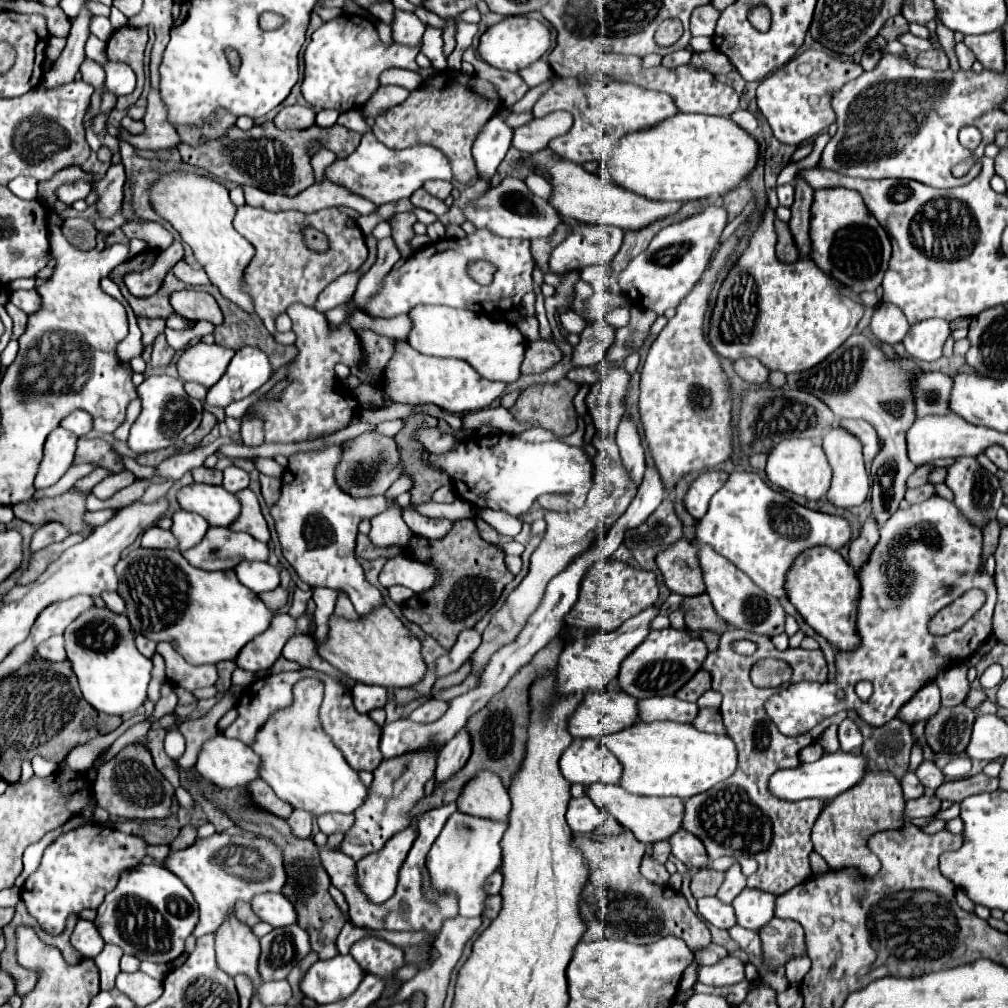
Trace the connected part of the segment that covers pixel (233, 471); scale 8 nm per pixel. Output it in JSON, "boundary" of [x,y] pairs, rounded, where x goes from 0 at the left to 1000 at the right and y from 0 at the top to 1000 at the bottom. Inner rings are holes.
{"boundary":[[[228,461],[228,463],[222,465],[222,479],[220,481],[228,489],[236,489],[236,487],[244,485],[246,479],[248,479],[248,473],[246,473],[246,469],[242,465],[236,465],[232,461]]]}

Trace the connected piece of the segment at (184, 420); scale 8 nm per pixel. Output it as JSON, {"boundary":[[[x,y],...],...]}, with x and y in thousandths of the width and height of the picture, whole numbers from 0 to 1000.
{"boundary":[[[151,372],[137,382],[137,392],[141,396],[141,410],[133,418],[127,434],[127,443],[133,449],[149,449],[179,439],[198,422],[200,400],[183,390],[183,378],[179,376],[171,376],[167,372]]]}

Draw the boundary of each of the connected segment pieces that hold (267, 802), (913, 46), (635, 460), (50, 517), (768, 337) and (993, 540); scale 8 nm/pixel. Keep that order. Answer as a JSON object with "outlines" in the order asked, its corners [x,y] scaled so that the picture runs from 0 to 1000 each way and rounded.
{"outlines":[[[[252,775],[246,781],[246,785],[248,785],[248,791],[250,791],[250,797],[260,805],[266,805],[266,807],[270,807],[274,811],[280,811],[280,813],[286,813],[292,805],[290,799],[286,799],[284,795],[278,795],[274,791],[274,787],[270,785],[270,781],[262,775]]],[[[899,33],[897,37],[891,37],[893,43],[897,43],[901,47],[901,51],[923,51],[925,43],[921,39],[911,39],[905,33]]],[[[617,414],[617,420],[613,422],[611,439],[615,443],[615,453],[617,453],[619,465],[623,467],[623,471],[627,473],[631,483],[635,483],[637,473],[639,473],[639,465],[641,465],[639,443],[635,439],[635,432],[633,432],[631,422],[623,414]]],[[[67,487],[54,495],[40,495],[40,497],[26,497],[12,503],[14,511],[26,519],[44,519],[44,517],[60,517],[65,523],[71,525],[71,529],[83,527],[87,529],[89,523],[85,523],[79,515],[83,511],[83,491],[77,491],[73,487]]],[[[760,207],[756,221],[744,235],[742,247],[736,251],[732,261],[724,267],[718,277],[704,318],[704,340],[708,348],[716,354],[730,358],[732,354],[750,354],[758,364],[776,370],[790,370],[804,366],[827,350],[849,326],[857,313],[857,303],[833,289],[825,275],[812,267],[806,257],[796,257],[790,261],[774,261],[768,253],[768,209]]],[[[982,517],[978,523],[976,523],[976,541],[974,541],[974,563],[977,562],[978,556],[986,547],[988,547],[988,541],[990,541],[990,533],[992,533],[992,521],[986,517]]]]}

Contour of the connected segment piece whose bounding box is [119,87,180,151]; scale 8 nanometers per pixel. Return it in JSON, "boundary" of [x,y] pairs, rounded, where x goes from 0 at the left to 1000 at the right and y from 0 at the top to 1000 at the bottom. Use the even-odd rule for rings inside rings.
{"boundary":[[[153,86],[147,92],[147,108],[145,108],[145,114],[141,120],[145,124],[145,130],[141,134],[131,136],[122,126],[119,126],[118,139],[127,140],[135,148],[151,148],[151,150],[165,148],[165,146],[179,142],[177,132],[165,118],[165,106],[161,104],[159,94]]]}

